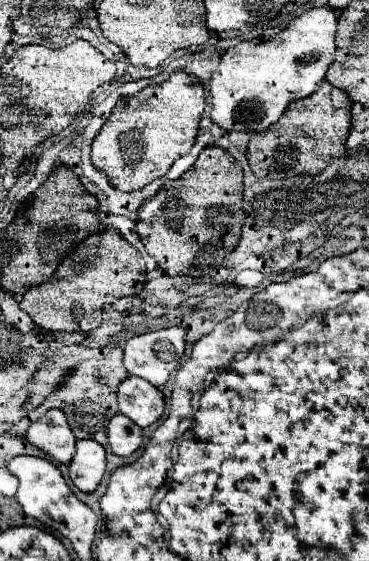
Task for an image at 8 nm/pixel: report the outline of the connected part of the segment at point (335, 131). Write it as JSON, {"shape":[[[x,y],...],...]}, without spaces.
{"shape":[[[327,80],[311,94],[311,98],[301,98],[287,106],[287,114],[269,126],[265,132],[253,134],[249,140],[249,166],[259,178],[287,178],[297,174],[319,174],[327,168],[329,156],[341,156],[345,152],[345,142],[351,126],[351,98],[343,90],[331,86]]]}

